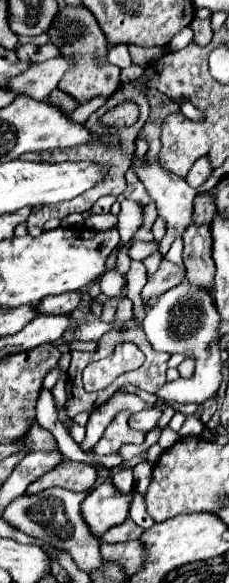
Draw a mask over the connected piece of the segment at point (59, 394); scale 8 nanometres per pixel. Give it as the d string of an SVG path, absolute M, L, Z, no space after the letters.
M63 371L61 378L57 381L57 385L55 385L55 389L53 389L53 397L55 397L55 403L57 403L57 413L59 413L59 419L63 421L63 425L67 427L67 429L71 429L71 425L73 425L73 421L67 417L67 413L65 413L65 404L67 402L67 395L65 390L65 383L67 379L67 372Z

